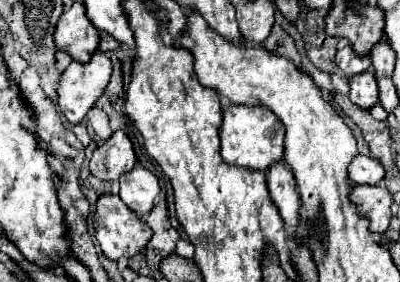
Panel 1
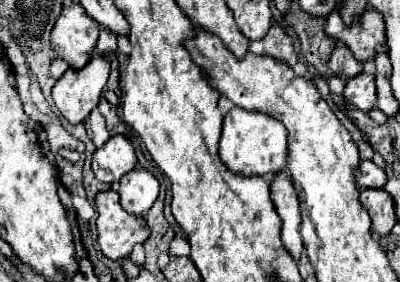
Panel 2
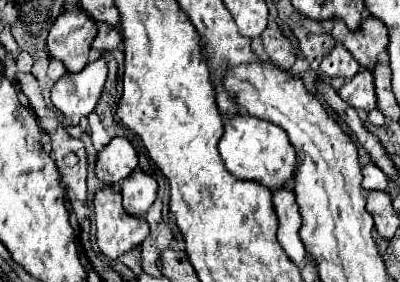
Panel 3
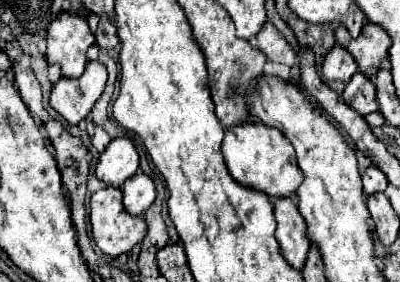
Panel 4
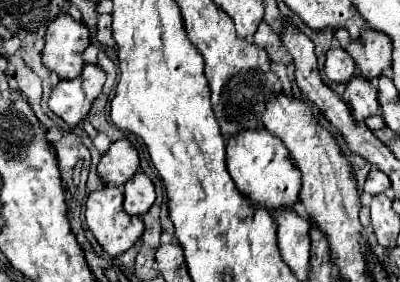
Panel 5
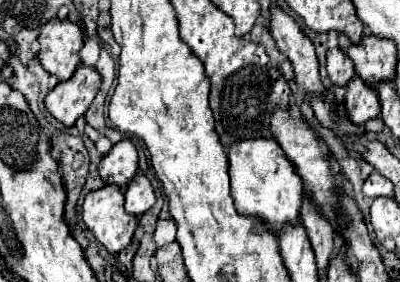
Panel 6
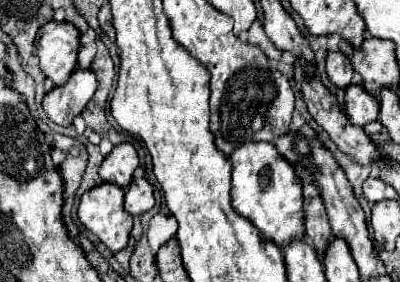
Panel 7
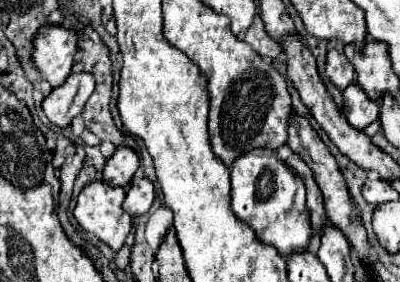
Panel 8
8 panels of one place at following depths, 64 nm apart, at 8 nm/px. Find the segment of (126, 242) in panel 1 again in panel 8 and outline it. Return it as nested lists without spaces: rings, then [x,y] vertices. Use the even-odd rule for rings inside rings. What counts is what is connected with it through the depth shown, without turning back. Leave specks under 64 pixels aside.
[[[94,180],[94,182],[86,184],[86,186],[80,190],[80,194],[78,194],[78,198],[76,198],[76,206],[74,206],[74,218],[76,218],[76,222],[78,222],[86,232],[94,234],[100,242],[108,244],[114,252],[118,252],[118,250],[122,248],[122,244],[124,244],[124,240],[126,240],[126,236],[128,236],[128,232],[130,232],[130,228],[132,228],[132,224],[130,224],[130,214],[126,214],[124,208],[122,208],[124,196],[126,196],[124,188],[120,188],[120,186],[110,186],[110,184],[104,182],[104,180]]]

